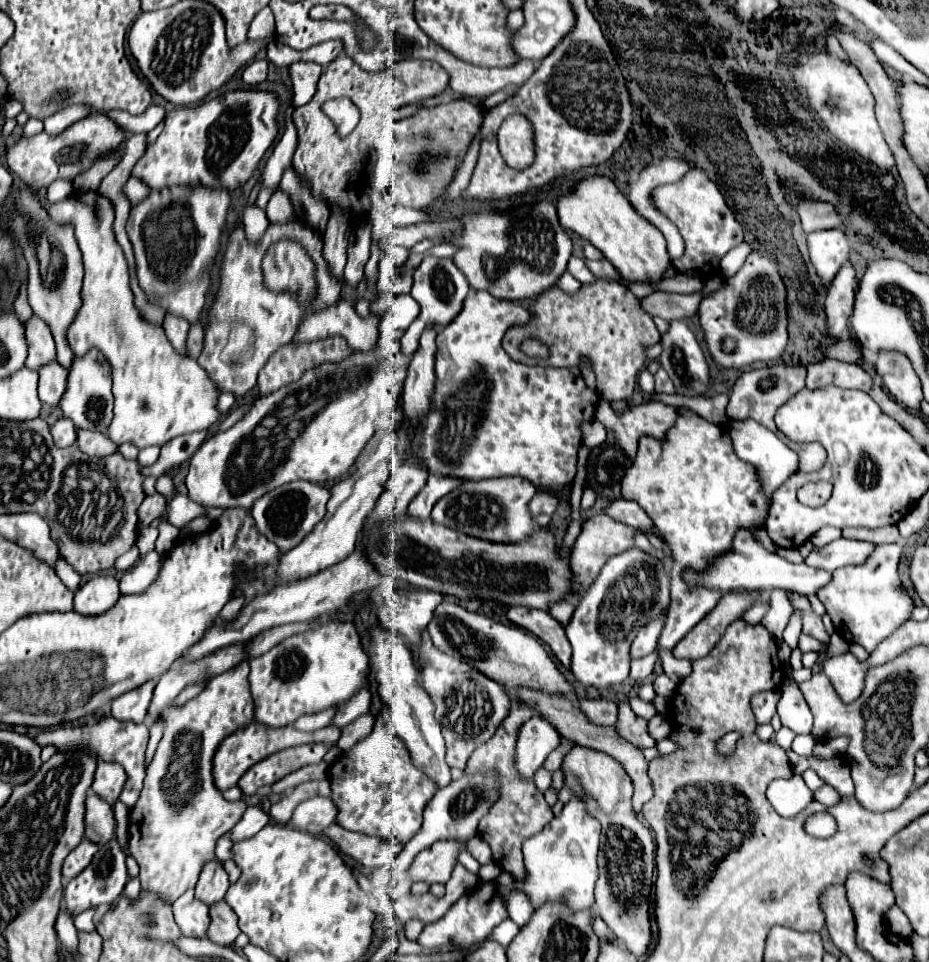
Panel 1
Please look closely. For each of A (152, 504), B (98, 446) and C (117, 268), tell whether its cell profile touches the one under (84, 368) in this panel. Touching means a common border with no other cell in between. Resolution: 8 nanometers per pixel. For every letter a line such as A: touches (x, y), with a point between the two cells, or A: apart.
A: apart
B: touches (92, 430)
C: touches (111, 379)

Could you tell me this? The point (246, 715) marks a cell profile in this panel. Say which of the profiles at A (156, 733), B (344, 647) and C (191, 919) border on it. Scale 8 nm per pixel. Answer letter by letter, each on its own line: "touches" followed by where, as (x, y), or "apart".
A: touches (158, 742)
B: touches (250, 690)
C: touches (179, 895)

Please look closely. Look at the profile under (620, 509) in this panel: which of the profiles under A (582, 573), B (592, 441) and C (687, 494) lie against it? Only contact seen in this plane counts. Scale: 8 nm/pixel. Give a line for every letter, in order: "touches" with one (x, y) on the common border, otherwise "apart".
A: touches (622, 522)
B: apart
C: touches (640, 507)

